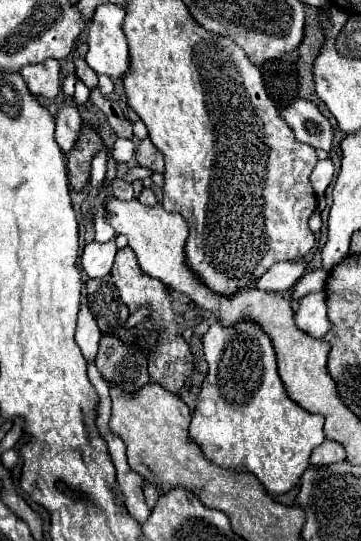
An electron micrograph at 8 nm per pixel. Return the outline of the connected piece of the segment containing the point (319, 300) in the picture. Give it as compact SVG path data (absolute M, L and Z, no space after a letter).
M324 291L310 293L310 295L302 297L300 309L296 311L294 319L296 319L296 325L304 333L308 333L314 339L322 339L332 329L332 323L328 319Z

